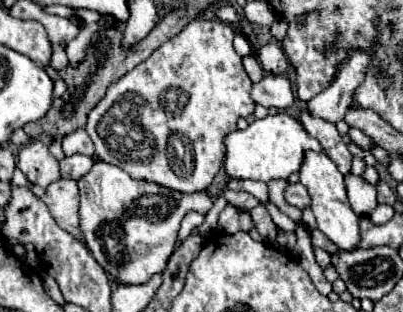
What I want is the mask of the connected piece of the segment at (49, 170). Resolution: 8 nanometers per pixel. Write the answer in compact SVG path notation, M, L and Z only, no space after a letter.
M33 141L21 147L17 155L17 167L27 175L31 183L41 187L47 187L61 179L57 159L41 141Z

